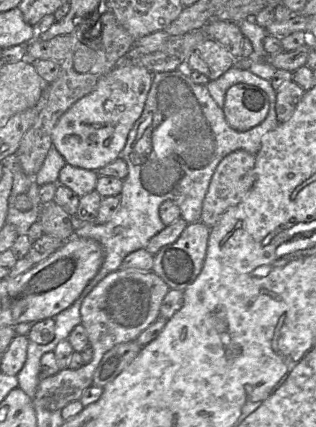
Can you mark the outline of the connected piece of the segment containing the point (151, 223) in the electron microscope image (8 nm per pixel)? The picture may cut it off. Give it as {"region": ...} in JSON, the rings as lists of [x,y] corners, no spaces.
{"region":[[[187,69],[153,73],[144,110],[130,130],[126,145],[120,153],[120,158],[128,166],[128,175],[123,180],[119,210],[110,221],[88,221],[89,224],[74,233],[76,237],[91,238],[102,245],[103,264],[79,298],[53,317],[56,322],[54,339],[45,345],[29,342],[25,364],[17,374],[18,387],[33,403],[40,381],[41,357],[54,351],[56,345],[68,339],[73,328],[82,323],[81,305],[93,288],[109,273],[119,270],[128,254],[145,249],[150,239],[166,227],[160,218],[160,205],[172,200],[179,206],[181,218],[188,224],[201,221],[203,201],[221,160],[236,150],[245,150],[256,155],[263,137],[278,125],[276,100],[270,101],[268,116],[260,125],[240,132],[230,127],[223,108],[212,98],[207,86],[194,83]]]}

